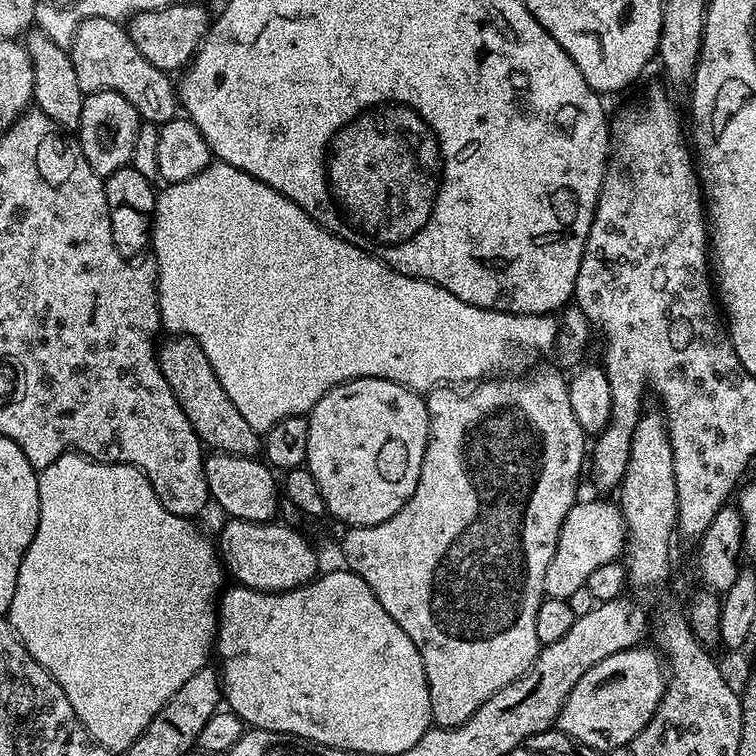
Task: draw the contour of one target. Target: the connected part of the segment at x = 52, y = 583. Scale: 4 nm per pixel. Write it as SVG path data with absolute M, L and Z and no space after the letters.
M76 454L59 456L50 466L39 473L38 498L40 513L38 514L38 530L26 550L18 570L18 582L14 590L14 602L10 602L6 619L16 632L16 636L30 650L34 662L42 666L66 690L66 698L70 698L70 706L74 706L74 714L82 722L82 726L102 746L106 746L113 754L122 754L150 726L154 714L174 698L180 689L198 670L209 663L216 643L216 626L218 623L218 601L225 587L226 568L221 561L217 545L206 537L200 536L193 521L187 516L175 516L160 504L154 494L150 482L134 466L129 464L97 464L89 462L85 457Z

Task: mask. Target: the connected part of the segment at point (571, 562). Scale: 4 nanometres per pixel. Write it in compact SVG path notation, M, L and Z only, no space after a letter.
M600 500L577 502L566 514L558 534L558 546L550 566L546 566L544 595L549 600L568 600L578 586L587 584L590 574L606 562L620 560L626 548L626 529L624 517L615 503L603 504Z

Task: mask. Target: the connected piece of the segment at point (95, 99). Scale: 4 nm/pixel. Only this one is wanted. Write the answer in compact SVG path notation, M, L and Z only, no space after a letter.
M89 92L82 106L82 122L78 129L78 143L90 170L97 178L107 178L114 170L127 168L132 163L134 142L142 121L136 107L117 92Z

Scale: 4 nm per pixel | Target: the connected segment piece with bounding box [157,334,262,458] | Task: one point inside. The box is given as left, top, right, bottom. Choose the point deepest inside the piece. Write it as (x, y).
(217, 421)

